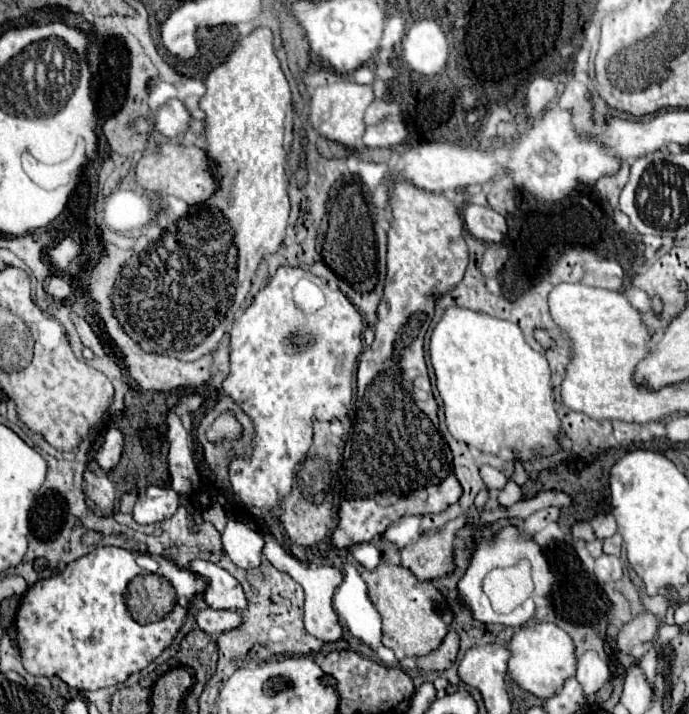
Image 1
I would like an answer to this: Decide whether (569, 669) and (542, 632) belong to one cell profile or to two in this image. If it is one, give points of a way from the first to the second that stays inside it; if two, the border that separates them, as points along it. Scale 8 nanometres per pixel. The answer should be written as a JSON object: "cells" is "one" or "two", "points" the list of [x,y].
{"cells":"one","points":[[555,650]]}

